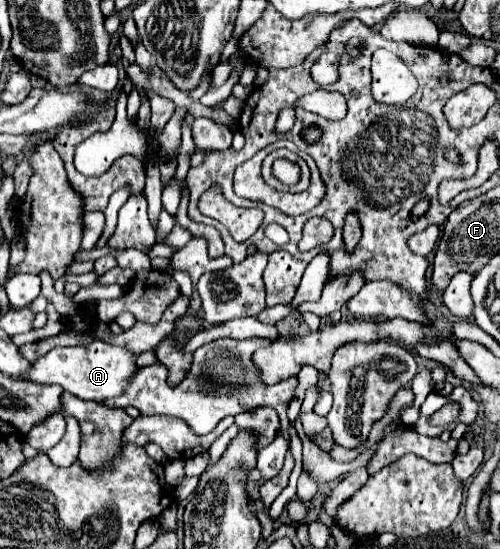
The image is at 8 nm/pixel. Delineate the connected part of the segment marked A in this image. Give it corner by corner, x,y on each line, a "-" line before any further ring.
93,341
81,347
55,347
37,363
31,365
21,379
33,381
39,385
61,385
67,393
83,399
83,401
101,401
109,397
117,397
129,385
133,373
137,371
135,355
123,347
115,347
103,341

